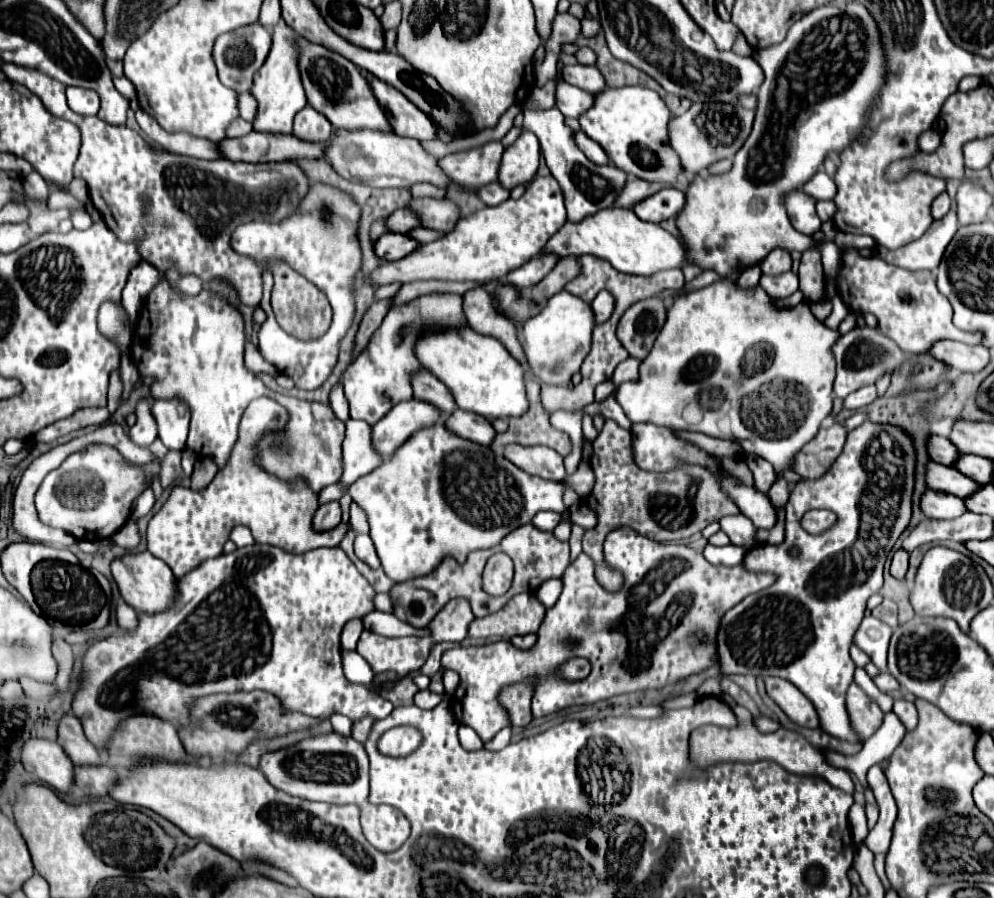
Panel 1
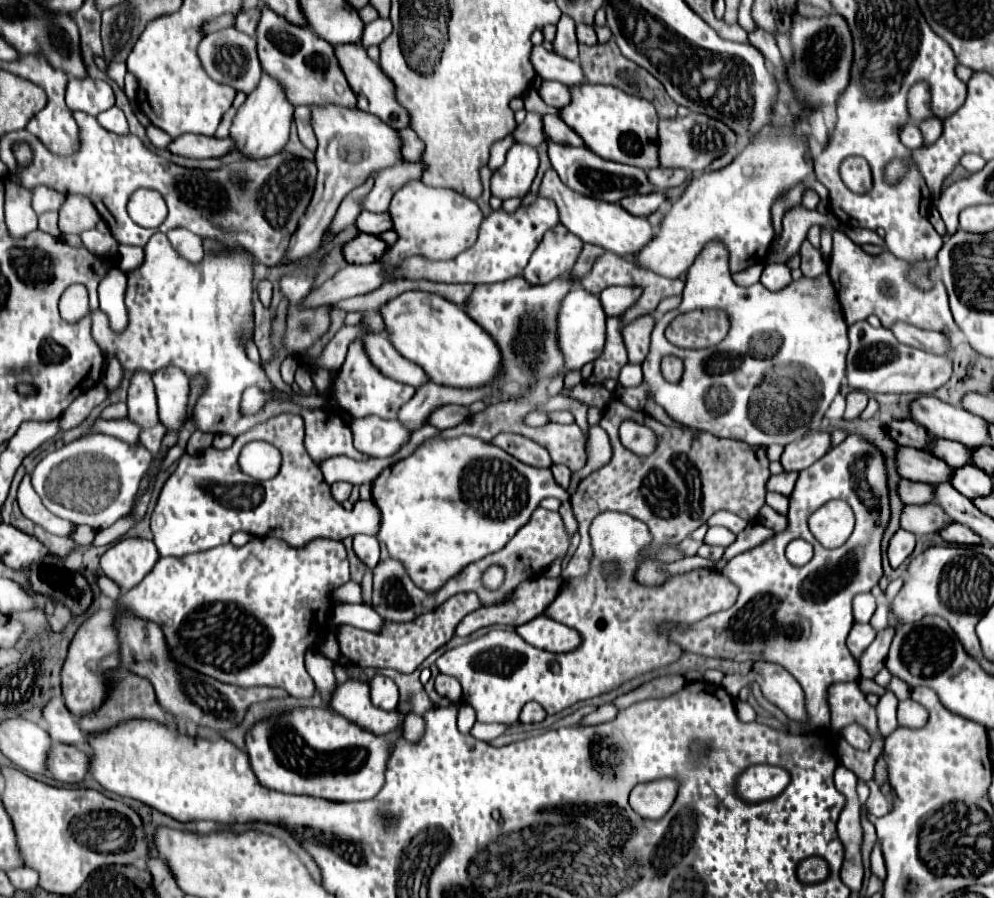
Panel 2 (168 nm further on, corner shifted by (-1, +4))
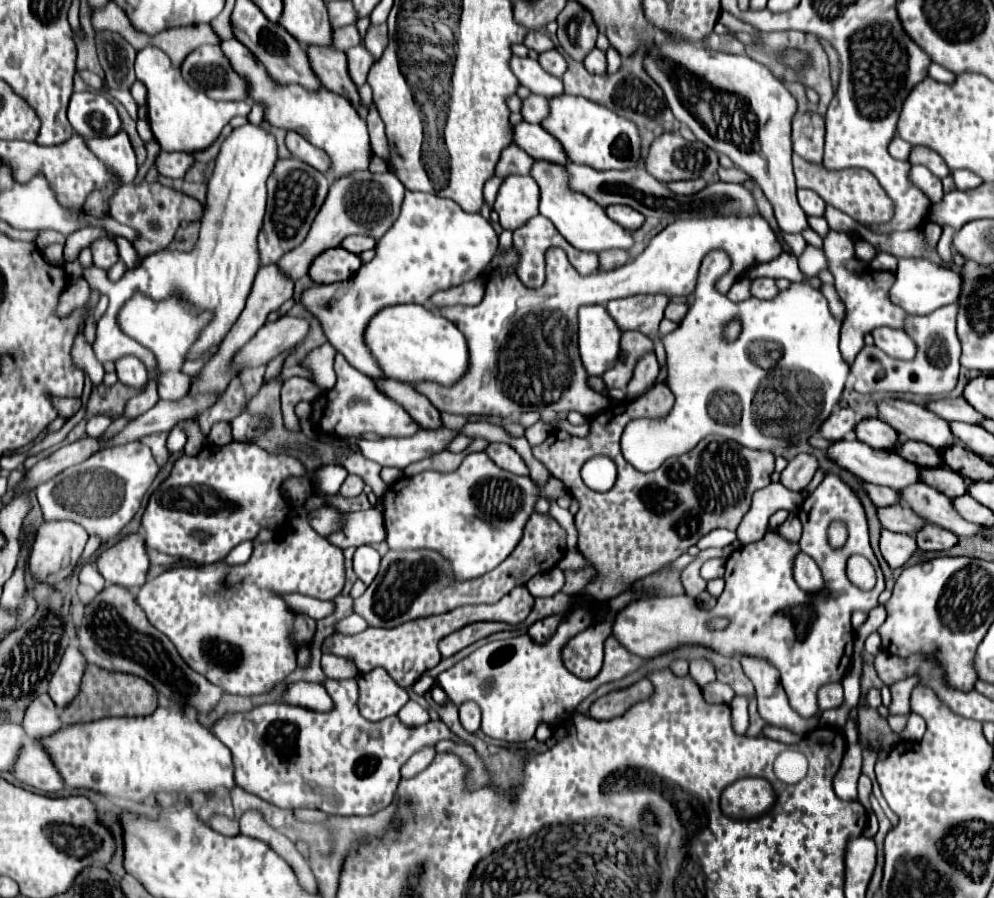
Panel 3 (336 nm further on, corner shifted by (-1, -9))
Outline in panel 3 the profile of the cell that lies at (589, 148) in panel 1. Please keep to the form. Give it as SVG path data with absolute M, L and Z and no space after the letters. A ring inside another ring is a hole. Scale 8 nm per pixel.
M526 121L512 125L512 143L518 143L518 147L522 147L532 159L542 159L560 165L566 163L562 145L540 125L532 125Z

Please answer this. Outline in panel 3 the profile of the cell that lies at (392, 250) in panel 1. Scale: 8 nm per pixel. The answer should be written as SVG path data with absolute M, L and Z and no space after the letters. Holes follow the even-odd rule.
M336 247L318 255L318 259L314 259L314 263L310 265L308 275L318 285L330 285L330 283L346 281L350 275L354 275L360 269L360 265L362 261L358 255L348 253L342 247Z

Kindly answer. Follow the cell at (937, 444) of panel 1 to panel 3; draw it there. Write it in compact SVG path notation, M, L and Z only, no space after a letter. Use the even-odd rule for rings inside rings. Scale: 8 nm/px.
M878 417L862 419L858 423L858 427L854 427L854 433L862 443L866 443L874 449L890 451L898 443L898 433L888 423L880 421Z

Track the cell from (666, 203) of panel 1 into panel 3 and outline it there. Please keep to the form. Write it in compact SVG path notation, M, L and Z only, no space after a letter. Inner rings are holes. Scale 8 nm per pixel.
M614 205L614 207L606 207L604 209L606 215L610 215L610 219L618 221L622 227L626 227L628 231L640 229L640 225L644 223L644 215L634 211L632 207L624 207L624 205Z

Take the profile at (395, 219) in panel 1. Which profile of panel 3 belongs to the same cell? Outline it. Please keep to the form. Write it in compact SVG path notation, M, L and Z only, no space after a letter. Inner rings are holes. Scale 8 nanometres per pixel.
M350 235L350 237L346 237L342 243L340 243L340 247L344 247L346 251L350 251L350 253L354 253L354 255L360 255L362 251L368 251L368 249L374 249L374 239L370 239L370 237L366 237L366 235Z

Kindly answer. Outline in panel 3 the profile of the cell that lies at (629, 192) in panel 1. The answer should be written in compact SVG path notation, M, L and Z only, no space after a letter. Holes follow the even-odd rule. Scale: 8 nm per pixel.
M692 179L692 181L672 181L668 183L670 191L678 193L678 195L694 195L698 193L702 187L706 187L708 183L704 179Z

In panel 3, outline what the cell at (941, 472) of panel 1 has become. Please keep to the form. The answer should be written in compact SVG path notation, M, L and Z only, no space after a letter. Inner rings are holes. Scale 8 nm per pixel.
M842 439L842 441L834 441L828 451L826 451L826 457L830 461L834 461L838 467L850 471L852 475L860 477L862 481L866 483L874 483L874 485L886 485L886 487L892 487L894 491L910 485L910 483L916 483L920 481L920 469L918 465L894 455L892 451L874 451L870 447L866 447L866 443L858 441L858 439Z

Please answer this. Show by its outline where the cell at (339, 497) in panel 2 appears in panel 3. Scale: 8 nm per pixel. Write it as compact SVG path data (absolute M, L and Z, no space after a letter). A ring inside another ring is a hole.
M348 475L346 483L342 483L342 487L340 487L340 495L344 495L344 497L356 497L356 495L362 493L364 485L366 483L362 483L362 479L358 479L358 475Z

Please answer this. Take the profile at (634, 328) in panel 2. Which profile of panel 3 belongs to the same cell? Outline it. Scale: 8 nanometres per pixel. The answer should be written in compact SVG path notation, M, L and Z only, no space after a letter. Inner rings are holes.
M654 353L644 355L644 359L634 369L632 381L626 387L626 399L634 399L646 389L650 389L658 379L658 371L660 371L660 365L656 361L656 355Z

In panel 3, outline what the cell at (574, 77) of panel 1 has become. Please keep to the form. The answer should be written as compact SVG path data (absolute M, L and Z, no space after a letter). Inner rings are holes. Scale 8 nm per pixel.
M512 55L510 69L518 77L520 85L528 87L534 95L556 97L556 95L562 95L564 93L562 79L558 79L558 77L546 73L542 67L538 67L538 61L536 59Z

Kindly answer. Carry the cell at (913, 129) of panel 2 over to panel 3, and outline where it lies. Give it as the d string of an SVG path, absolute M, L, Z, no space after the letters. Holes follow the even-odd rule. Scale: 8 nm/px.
M898 135L890 141L890 145L888 145L888 151L890 151L890 155L894 157L894 159L906 159L908 155L910 155L910 149L912 149L912 145L908 145L904 139L900 139Z

